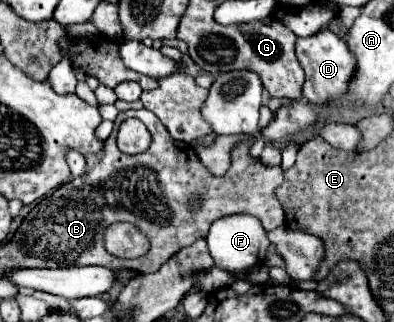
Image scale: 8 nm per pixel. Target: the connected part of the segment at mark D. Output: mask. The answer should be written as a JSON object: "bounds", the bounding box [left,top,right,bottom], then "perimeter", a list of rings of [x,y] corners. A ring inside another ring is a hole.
{"bounds":[296,29,354,103],"perimeter":[[[322,29],[310,37],[298,37],[296,57],[306,71],[302,99],[310,99],[314,103],[322,103],[322,99],[330,99],[330,95],[338,95],[338,91],[344,91],[346,83],[350,81],[350,75],[354,75],[354,55],[350,55],[346,43],[330,29]]]}

